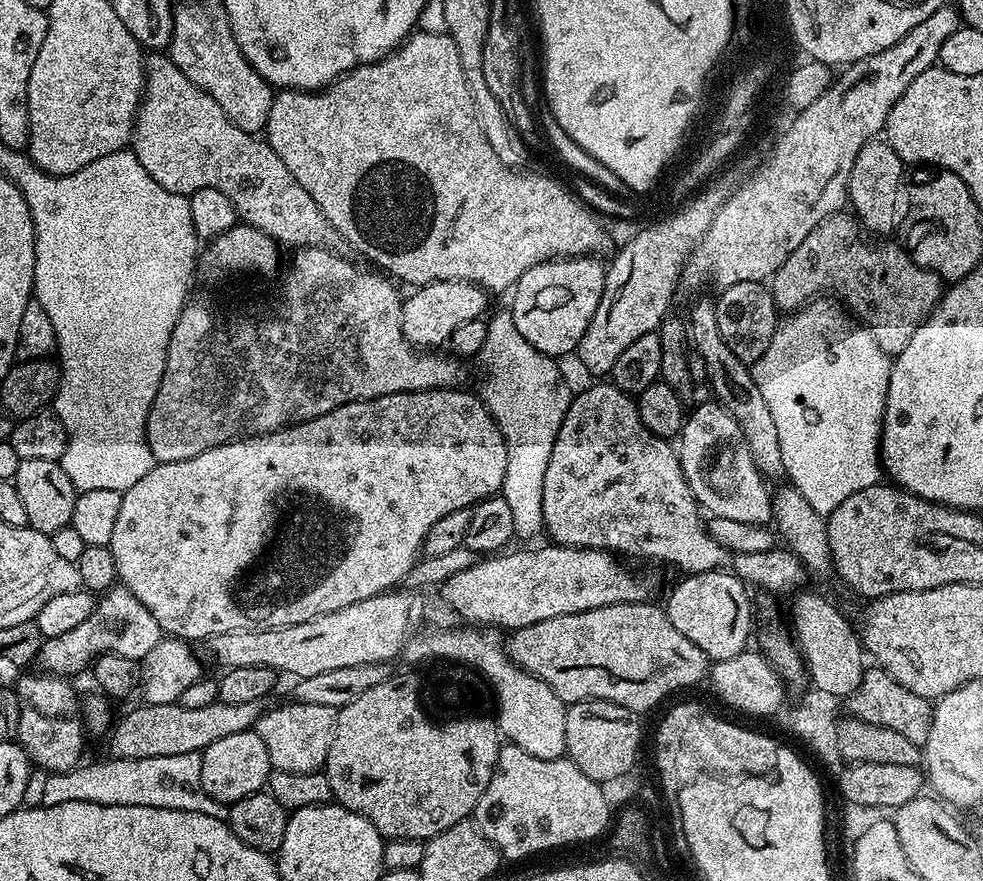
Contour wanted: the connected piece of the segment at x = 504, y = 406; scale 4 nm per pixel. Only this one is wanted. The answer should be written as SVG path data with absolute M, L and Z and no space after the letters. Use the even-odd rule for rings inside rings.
M511 311L491 313L488 320L488 330L486 332L486 342L482 342L482 350L478 357L480 368L484 371L484 385L478 388L479 395L482 397L484 405L488 408L488 413L496 420L496 425L500 427L500 432L504 435L504 441L508 447L508 465L506 466L506 478L502 482L499 490L499 495L506 498L506 502L510 505L512 517L514 517L514 530L519 539L524 539L524 542L532 542L536 535L541 535L544 532L544 515L542 514L542 482L546 478L546 466L550 462L550 450L554 450L554 442L558 438L558 430L562 426L562 422L566 418L566 410L570 406L574 392L573 389L568 389L568 384L564 381L564 376L560 373L560 368L555 359L546 354L542 354L538 350L534 350L534 346L530 346L530 342L526 342L526 338L522 338L522 333L518 330L518 326L514 326L514 318Z

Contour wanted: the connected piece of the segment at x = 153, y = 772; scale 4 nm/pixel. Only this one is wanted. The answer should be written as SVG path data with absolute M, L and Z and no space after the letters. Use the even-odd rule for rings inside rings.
M199 752L174 754L162 758L137 760L105 759L105 764L77 766L71 772L53 772L46 778L43 806L62 802L94 802L106 806L154 806L170 810L190 810L210 814L210 818L228 819L229 805L220 804L206 794L202 786L202 758Z

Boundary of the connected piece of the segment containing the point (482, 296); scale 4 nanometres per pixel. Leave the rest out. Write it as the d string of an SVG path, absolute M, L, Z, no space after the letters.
M443 280L421 284L413 292L416 293L409 300L407 297L402 304L402 334L412 343L413 348L439 349L451 341L454 330L458 330L462 322L481 319L489 311L489 293L485 292L479 284Z

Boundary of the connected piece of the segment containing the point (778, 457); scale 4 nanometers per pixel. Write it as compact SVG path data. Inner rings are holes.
M710 299L700 300L692 308L692 320L690 319L690 344L694 349L695 355L700 356L706 362L706 374L708 375L707 387L712 387L711 394L717 404L723 407L738 422L738 426L742 428L742 434L745 435L746 444L750 448L750 454L756 460L757 470L765 478L771 476L784 476L784 463L782 462L782 446L778 442L778 429L774 427L774 417L770 415L770 406L766 406L766 402L762 398L762 390L758 390L758 386L752 377L751 367L745 361L738 358L738 354L734 354L734 350L730 350L730 346L726 346L726 342L722 338L722 334L718 330L718 314L716 313L715 303Z

